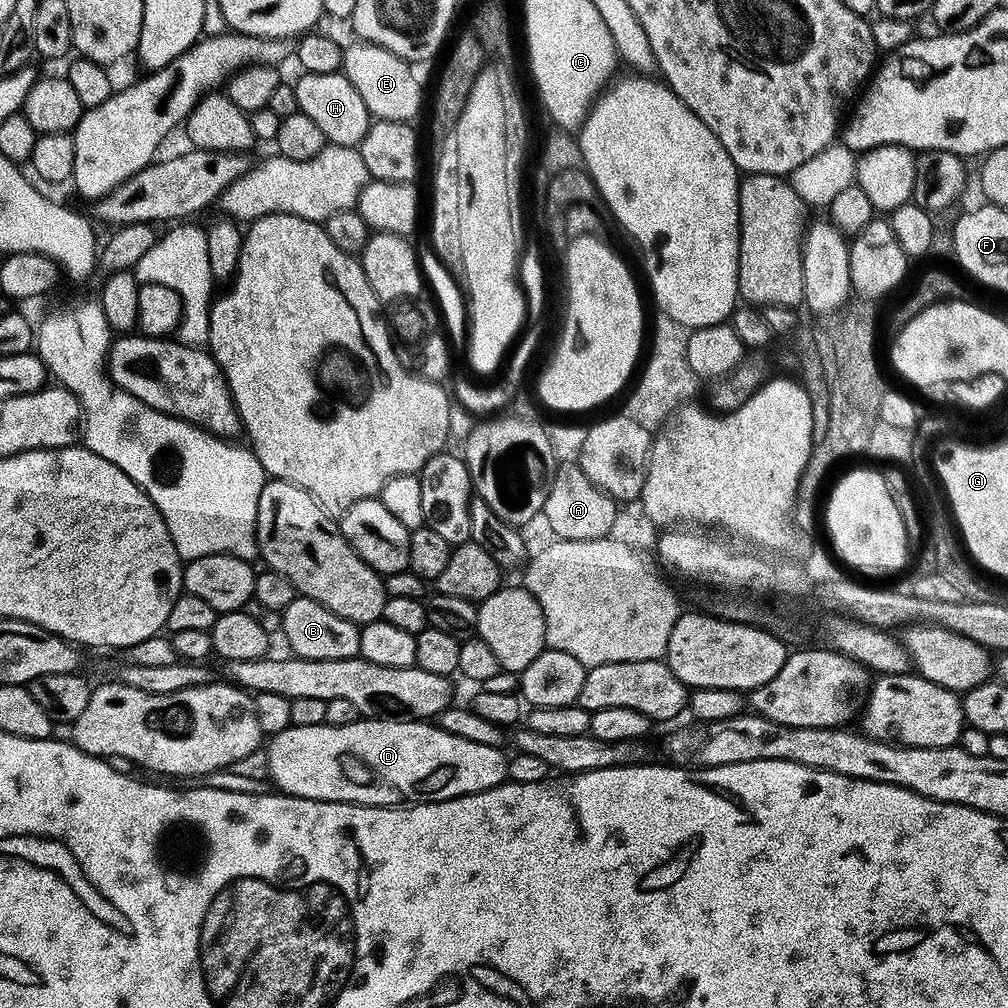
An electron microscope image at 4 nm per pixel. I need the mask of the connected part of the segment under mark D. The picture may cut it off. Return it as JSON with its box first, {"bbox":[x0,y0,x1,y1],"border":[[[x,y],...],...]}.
{"bbox":[267,698,509,806],"border":[[[298,698],[290,706],[292,727],[282,730],[282,734],[271,737],[267,741],[268,775],[275,787],[281,793],[290,796],[301,796],[307,800],[336,800],[340,804],[374,804],[377,806],[400,806],[405,802],[431,802],[434,800],[452,800],[455,796],[468,796],[471,792],[484,792],[487,788],[496,788],[508,780],[509,757],[503,756],[503,751],[494,746],[482,746],[478,742],[470,742],[466,738],[458,738],[454,734],[446,734],[432,722],[421,722],[416,718],[404,720],[376,720],[380,718],[361,718],[350,726],[334,726],[324,723],[328,701],[322,698]]]}

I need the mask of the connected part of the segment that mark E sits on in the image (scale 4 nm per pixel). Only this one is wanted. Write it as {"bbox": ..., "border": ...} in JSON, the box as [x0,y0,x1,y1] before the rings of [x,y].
{"bbox":[342,43,420,121],"border":[[[355,43],[344,48],[342,71],[366,102],[369,113],[376,120],[415,121],[420,112],[420,84],[412,73],[413,65],[377,44]]]}

